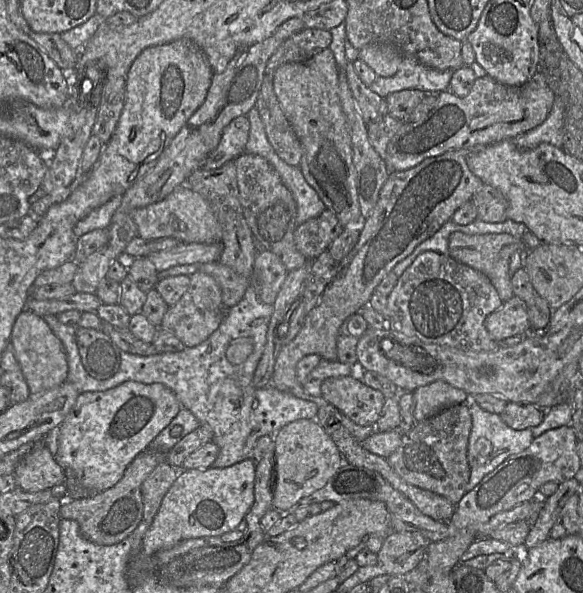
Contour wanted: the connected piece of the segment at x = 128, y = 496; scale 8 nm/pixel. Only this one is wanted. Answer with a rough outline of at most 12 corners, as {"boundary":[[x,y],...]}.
{"boundary":[[149,448],[113,487],[65,500],[98,545],[124,540],[143,518],[141,485],[163,460]]}

